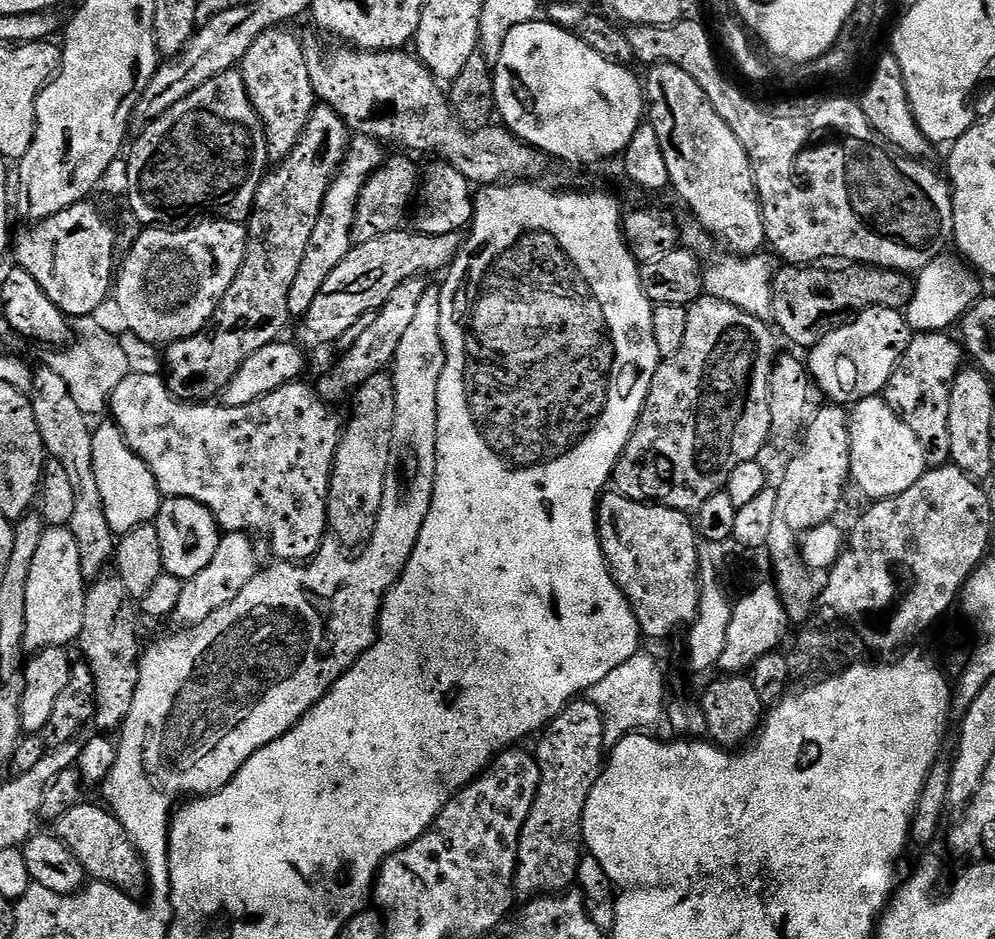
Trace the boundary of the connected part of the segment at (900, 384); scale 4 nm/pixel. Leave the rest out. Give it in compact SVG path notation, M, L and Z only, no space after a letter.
M943 331L922 332L913 335L908 349L896 364L890 382L884 387L883 397L914 430L918 442L922 442L924 457L928 468L940 468L952 459L950 454L950 390L956 381L956 375L962 371L966 353L955 339Z

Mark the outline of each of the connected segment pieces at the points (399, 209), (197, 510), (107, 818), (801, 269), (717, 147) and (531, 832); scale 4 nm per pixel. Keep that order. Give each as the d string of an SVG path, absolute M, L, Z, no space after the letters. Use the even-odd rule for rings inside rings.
M389 155L384 165L370 177L364 189L360 191L356 216L352 219L352 239L356 244L365 244L382 234L397 231L403 225L400 223L409 219L422 176L419 171L416 173L416 164L412 161L415 159L411 155L400 155L404 156Z
M170 496L161 499L154 523L158 530L158 542L162 545L162 566L165 573L180 581L193 580L202 574L202 570L206 570L206 566L210 566L220 545L222 529L206 505L194 502L194 498Z
M73 804L66 814L54 822L54 835L72 851L74 858L78 858L85 873L93 881L109 884L129 894L140 894L136 892L142 891L144 884L146 888L150 880L144 859L120 825L120 819L112 815L107 807L97 804Z
M784 266L777 271L776 276L772 280L772 320L775 327L781 333L785 332L790 339L796 344L801 344L804 350L811 350L827 332L833 332L836 328L840 328L843 324L849 323L857 314L865 312L867 308L899 308L904 310L911 301L914 280L911 275L903 272L895 272L889 268L873 268L871 266L836 266L833 272L827 272L824 266Z
M659 63L647 69L646 80L646 116L652 125L654 134L662 146L662 158L666 158L666 170L670 170L670 188L676 191L688 203L691 215L704 227L709 236L720 240L735 255L755 256L765 247L764 215L760 209L760 195L756 189L756 179L752 173L752 163L734 130L714 110L710 98L676 64Z
M577 698L564 709L561 716L556 717L547 728L544 729L539 737L540 745L534 748L536 764L540 768L540 785L534 798L534 806L530 806L530 814L522 826L522 834L518 842L518 858L516 859L516 879L514 881L514 892L517 897L523 898L541 898L549 894L560 894L565 890L571 889L577 883L577 872L582 867L582 849L584 848L584 811L586 802L590 798L590 790L595 786L596 780L601 774L602 765L606 760L606 741L604 739L604 715L587 698Z

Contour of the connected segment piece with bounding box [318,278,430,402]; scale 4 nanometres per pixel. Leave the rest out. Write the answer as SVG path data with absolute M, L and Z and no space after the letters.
M424 278L407 280L398 286L398 290L394 290L394 294L390 294L387 302L355 333L356 341L349 346L348 353L333 366L332 373L321 378L318 391L325 401L336 402L332 400L342 399L348 391L349 395L364 384L366 378L385 371L393 363L398 342L402 342L402 334L406 334L414 313L418 311L418 302L422 302L429 286L429 281Z

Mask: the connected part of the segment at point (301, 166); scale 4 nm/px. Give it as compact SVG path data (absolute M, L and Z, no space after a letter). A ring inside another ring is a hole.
M313 108L294 150L258 186L256 204L246 221L248 253L219 310L198 334L167 345L163 353L166 383L173 396L189 402L208 402L219 397L254 350L262 350L262 346L277 343L283 337L280 335L290 323L290 286L294 286L298 266L306 258L328 188L349 147L348 123L332 108Z

